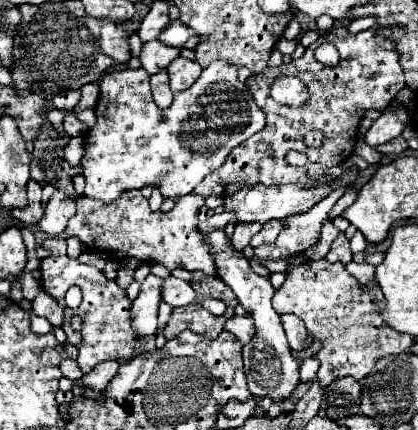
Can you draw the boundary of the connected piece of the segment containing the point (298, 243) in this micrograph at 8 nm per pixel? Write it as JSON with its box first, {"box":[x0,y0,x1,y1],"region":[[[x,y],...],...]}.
{"box":[249,187,343,277],"region":[[[343,187],[333,191],[329,197],[319,201],[315,207],[311,207],[307,213],[301,213],[299,217],[289,217],[283,221],[283,231],[279,233],[277,241],[273,243],[263,243],[255,247],[255,255],[249,259],[253,261],[253,271],[269,277],[271,271],[259,263],[259,259],[287,259],[291,255],[303,253],[305,249],[313,247],[319,241],[321,235],[321,225],[327,219],[331,207],[335,201],[343,195]]]}

